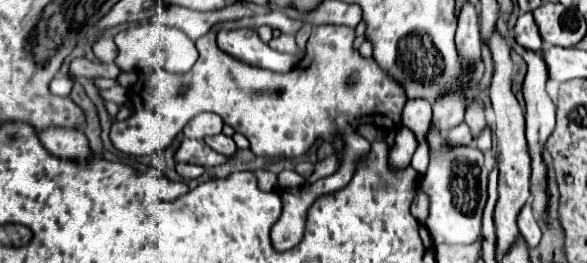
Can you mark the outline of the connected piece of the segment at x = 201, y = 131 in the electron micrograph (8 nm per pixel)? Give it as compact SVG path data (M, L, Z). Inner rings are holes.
M201 113L197 117L193 117L185 129L183 129L183 135L189 137L189 139L199 139L203 141L205 137L211 137L211 135L219 135L223 129L223 119L215 113Z

